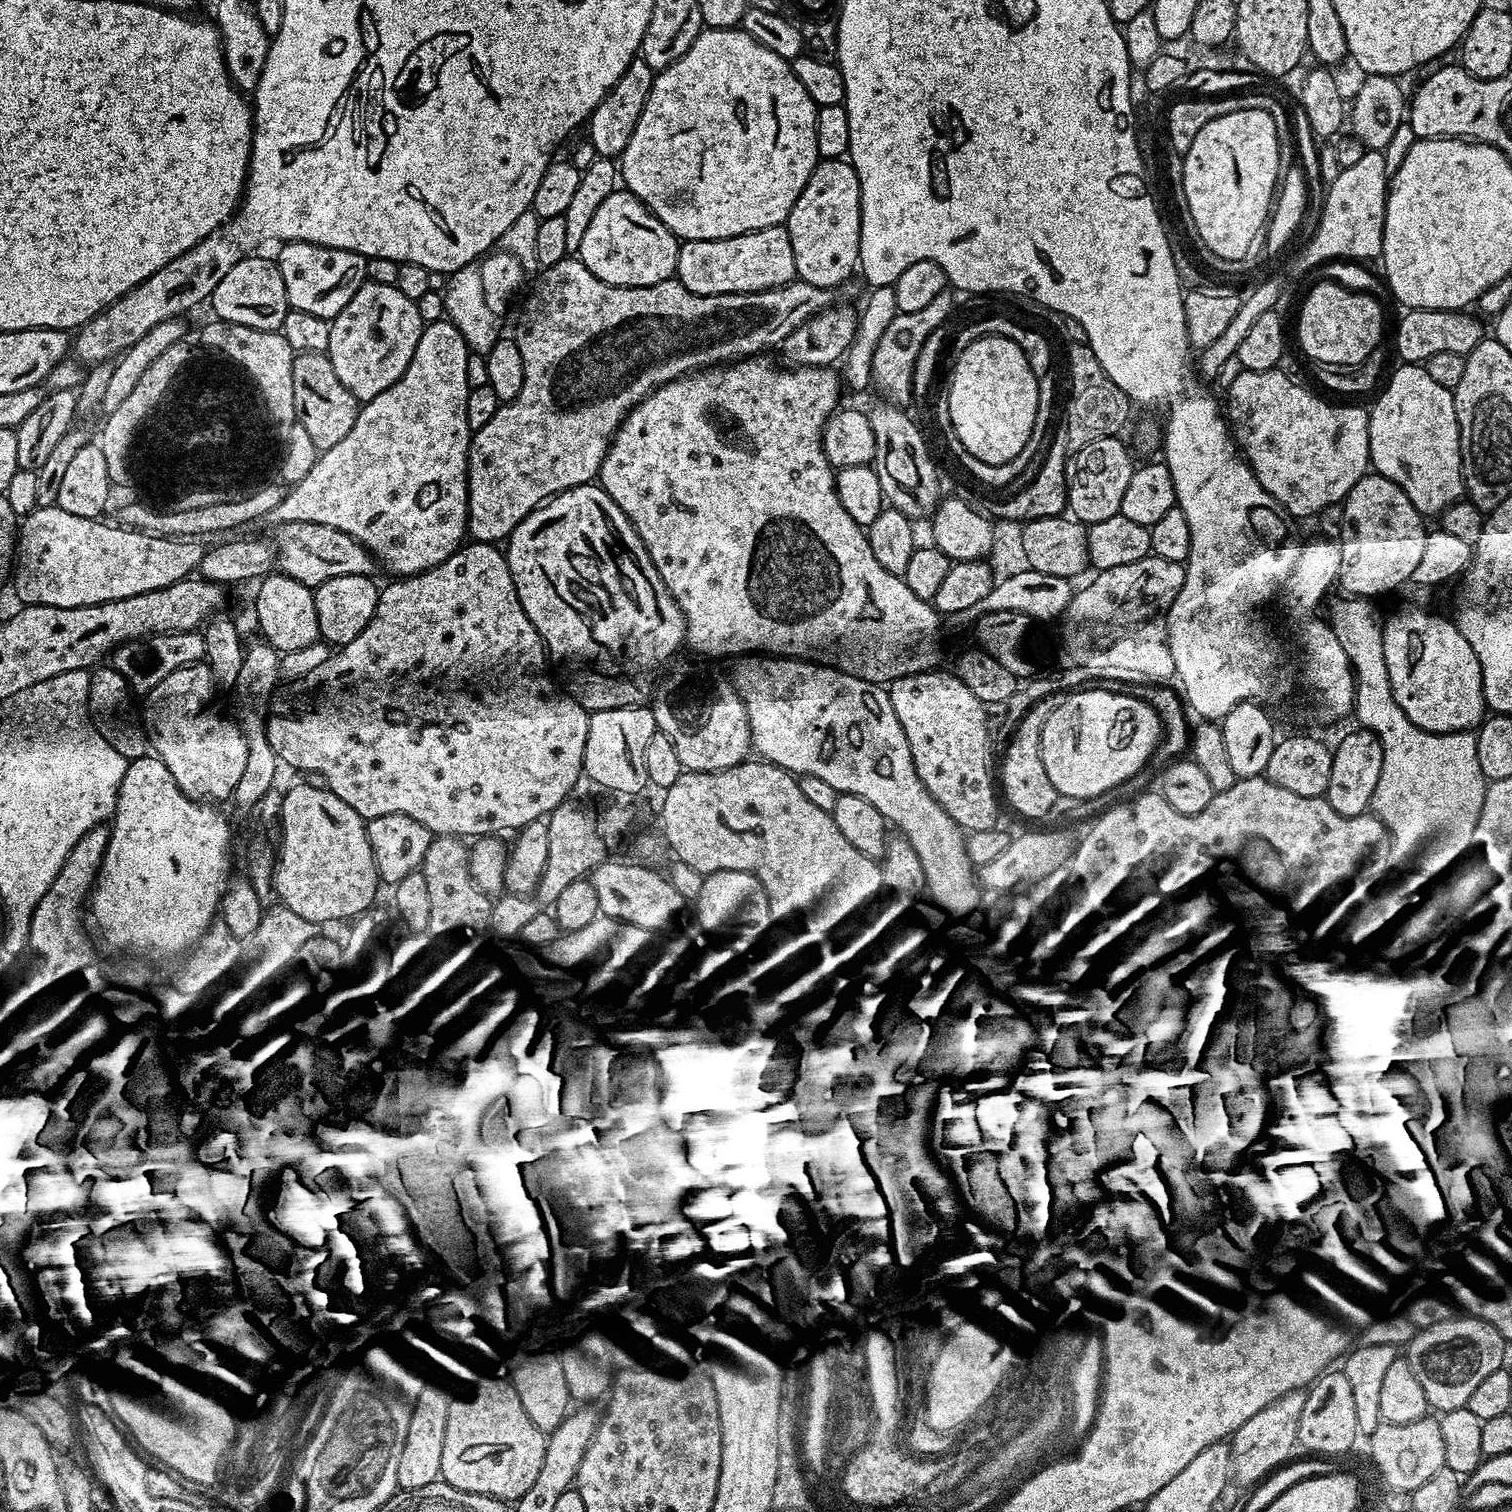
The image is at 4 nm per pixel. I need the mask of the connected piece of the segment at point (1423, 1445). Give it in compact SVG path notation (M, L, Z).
M1431 1415L1424 1416L1418 1422L1405 1424L1380 1423L1371 1434L1372 1460L1385 1480L1387 1487L1394 1491L1413 1492L1426 1478L1434 1478L1438 1470L1444 1467L1442 1450L1442 1430L1439 1419Z

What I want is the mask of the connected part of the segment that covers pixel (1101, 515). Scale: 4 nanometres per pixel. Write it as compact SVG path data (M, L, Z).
M1119 435L1103 436L1086 446L1075 449L1071 453L1068 462L1067 511L1085 526L1091 526L1098 522L1106 522L1106 518L1114 518L1120 515L1122 497L1126 495L1126 486L1130 483L1130 478L1134 471L1132 456L1128 453L1127 446L1120 439L1121 437Z

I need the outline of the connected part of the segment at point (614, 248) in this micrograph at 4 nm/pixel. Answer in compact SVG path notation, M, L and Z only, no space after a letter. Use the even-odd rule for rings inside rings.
M617 190L594 213L582 238L578 259L602 282L637 288L673 279L679 253L680 244L675 234L631 192Z

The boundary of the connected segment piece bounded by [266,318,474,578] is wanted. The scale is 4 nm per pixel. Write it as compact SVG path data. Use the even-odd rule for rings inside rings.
M446 318L436 320L432 323L425 323L424 333L418 338L418 346L414 346L414 358L410 366L400 375L400 380L394 382L382 394L367 401L361 407L354 427L350 434L338 442L338 446L330 446L330 450L319 453L310 469L310 474L302 478L302 482L291 485L285 491L284 500L274 506L267 516L267 523L273 526L289 524L290 522L318 522L326 526L334 526L334 530L342 530L342 534L350 534L350 538L357 540L367 552L381 565L384 564L390 571L396 572L397 577L416 576L419 572L429 572L431 568L438 567L446 562L465 543L468 530L468 446L472 442L473 429L468 425L468 394L469 386L466 378L466 362L470 355L470 349L462 334Z

